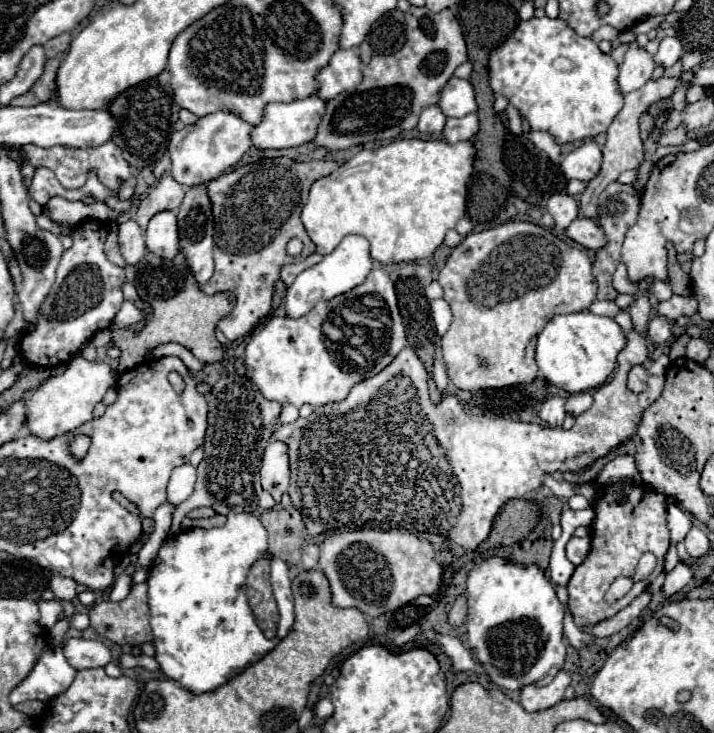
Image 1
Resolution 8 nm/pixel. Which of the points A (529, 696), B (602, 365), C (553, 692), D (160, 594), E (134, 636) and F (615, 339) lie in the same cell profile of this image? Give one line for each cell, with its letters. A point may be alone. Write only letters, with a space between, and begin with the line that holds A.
A C
B F
D
E

